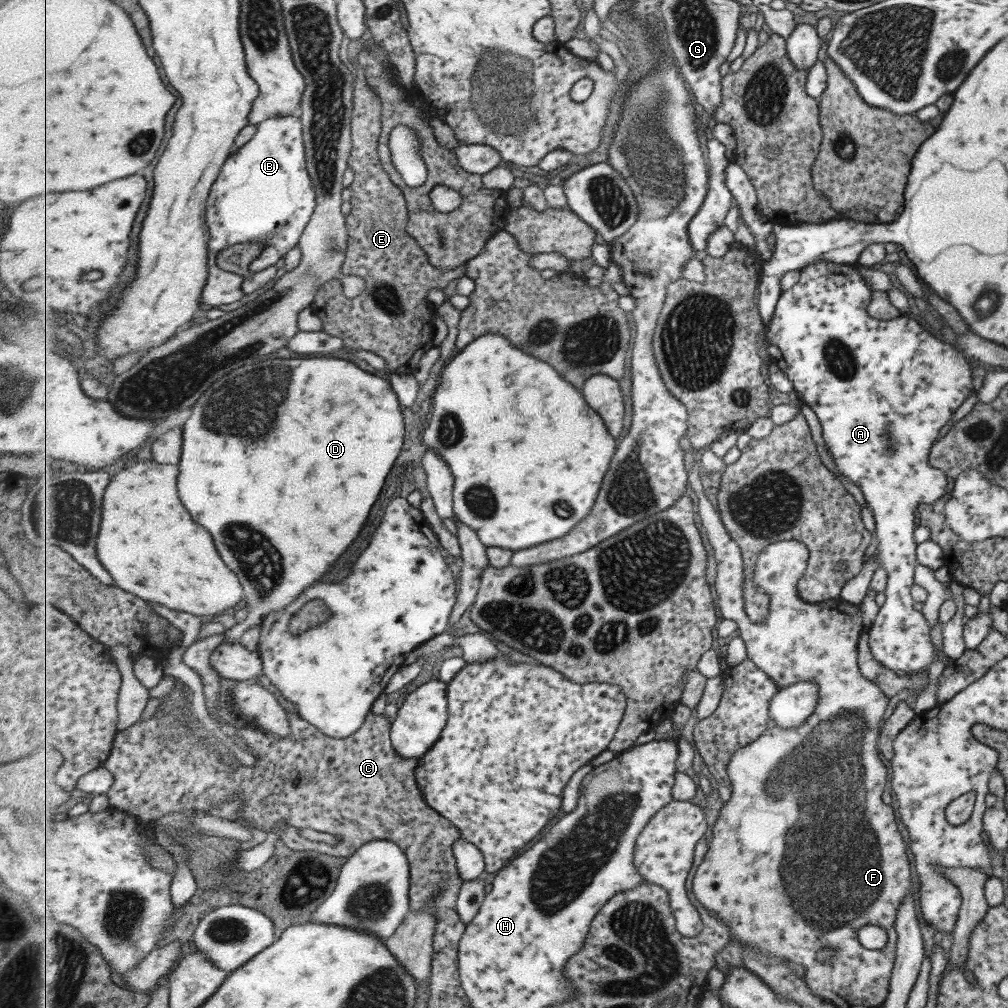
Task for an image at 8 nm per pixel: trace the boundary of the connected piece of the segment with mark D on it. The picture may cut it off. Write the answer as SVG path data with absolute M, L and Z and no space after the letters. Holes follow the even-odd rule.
M266 357L237 368L234 372L227 374L226 378L224 377L215 382L215 385L210 386L209 392L194 404L183 430L184 445L179 464L181 473L178 476L179 496L183 498L183 504L187 506L187 510L191 510L191 514L195 514L195 518L199 518L199 522L203 522L203 526L207 526L207 530L211 530L211 534L215 534L215 542L219 542L219 552L223 554L223 558L227 558L227 566L231 566L231 570L235 570L235 574L239 574L239 578L243 578L243 590L247 590L247 598L244 601L250 611L246 619L239 623L236 622L232 627L223 631L226 642L241 639L250 628L262 626L268 614L287 608L309 586L323 580L325 574L331 572L329 566L333 566L361 534L375 502L379 500L379 496L387 484L387 478L389 478L399 454L402 453L405 434L407 434L405 422L403 422L403 406L398 394L393 390L392 383L389 380L381 380L381 378L377 380L375 373L369 374L347 359L335 360L335 358L291 358L291 360L275 358L275 360L271 360L271 357ZM257 370L259 370L259 410L257 410Z

